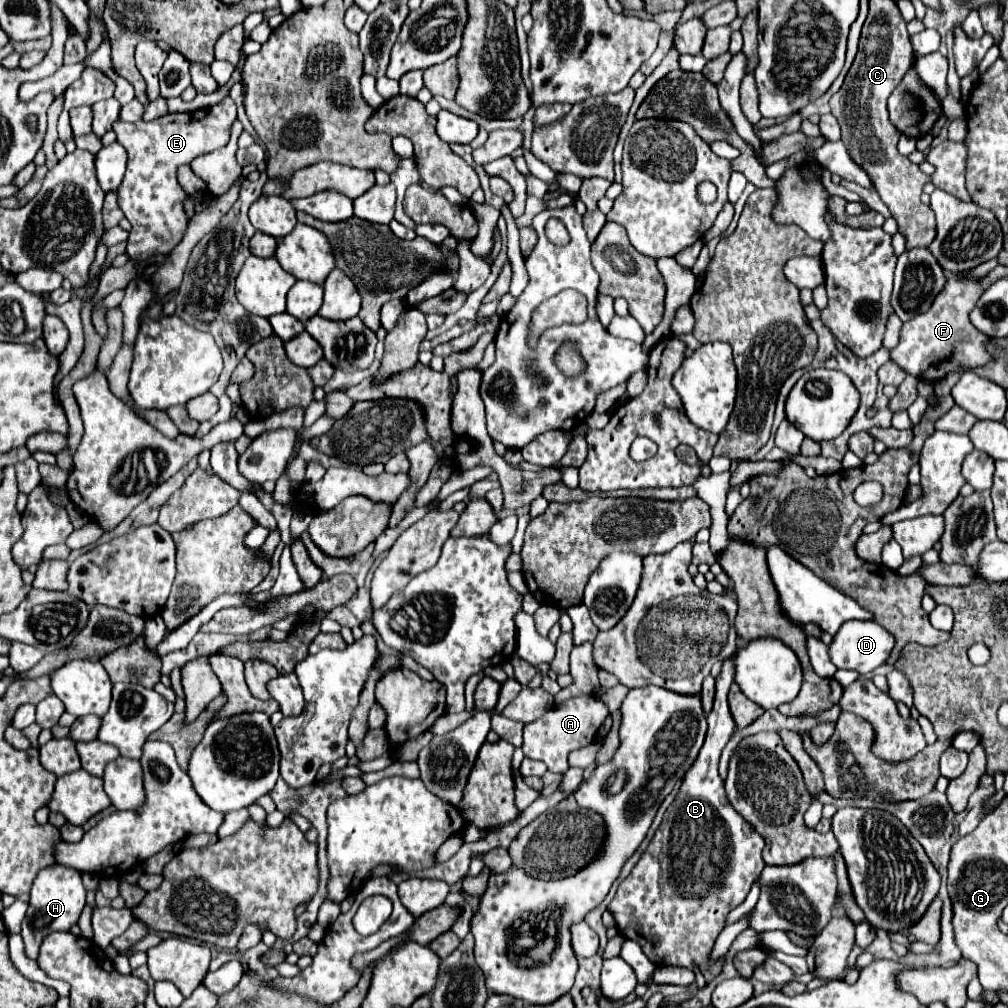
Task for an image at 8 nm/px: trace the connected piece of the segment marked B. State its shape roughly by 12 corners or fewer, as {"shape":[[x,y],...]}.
{"shape":[[705,744],[607,910],[655,966],[701,970],[765,862]]}

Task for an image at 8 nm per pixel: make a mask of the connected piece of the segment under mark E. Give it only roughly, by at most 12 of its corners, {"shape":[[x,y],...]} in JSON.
{"shape":[[207,110],[113,124],[129,154],[127,254],[167,254],[187,228],[177,168],[229,142]]}

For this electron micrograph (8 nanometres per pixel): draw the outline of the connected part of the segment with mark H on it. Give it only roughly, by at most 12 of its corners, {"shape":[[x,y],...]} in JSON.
{"shape":[[39,870],[23,920],[25,956],[69,930],[85,906],[81,872]]}

